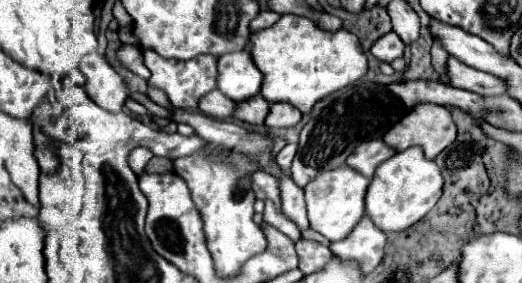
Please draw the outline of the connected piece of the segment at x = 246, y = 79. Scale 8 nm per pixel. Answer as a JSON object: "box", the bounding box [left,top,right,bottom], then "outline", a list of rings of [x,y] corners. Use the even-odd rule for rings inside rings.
{"box":[216,51,262,101],"outline":[[[248,51],[226,53],[218,59],[216,89],[232,101],[244,101],[258,95],[262,83],[262,73],[252,63]]]}

